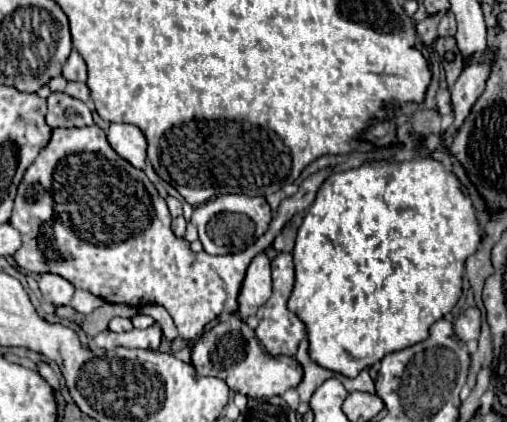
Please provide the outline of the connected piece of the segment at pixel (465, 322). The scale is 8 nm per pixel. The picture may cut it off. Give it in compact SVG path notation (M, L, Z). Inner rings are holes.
M467 308L453 324L455 334L463 340L477 340L479 338L479 326L481 326L481 312L477 308Z

